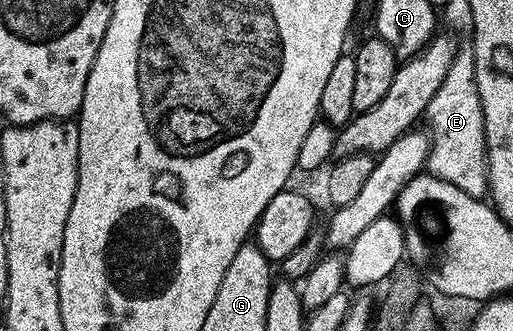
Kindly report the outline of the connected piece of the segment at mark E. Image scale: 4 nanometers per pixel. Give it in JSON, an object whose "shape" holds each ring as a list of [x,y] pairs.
{"shape":[[[467,41],[454,48],[449,69],[423,115],[429,125],[426,172],[439,180],[449,181],[462,192],[484,196],[488,192],[487,138],[483,106],[477,93],[476,55],[472,42]]]}

